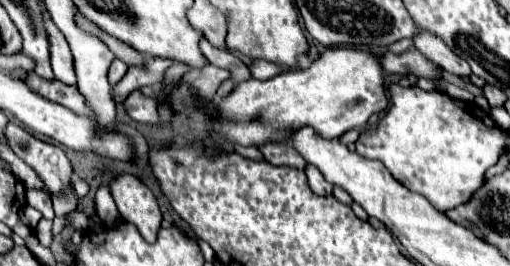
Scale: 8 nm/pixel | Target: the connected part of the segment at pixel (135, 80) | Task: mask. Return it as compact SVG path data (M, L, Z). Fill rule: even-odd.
M143 55L143 65L131 65L127 75L123 77L121 83L117 83L117 87L113 89L113 99L117 103L121 103L131 91L149 85L155 87L159 85L159 81L163 79L165 71L173 65L173 59L165 59L165 57L151 57L151 55Z

